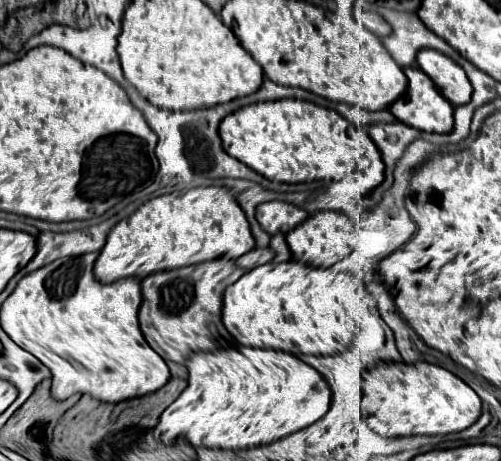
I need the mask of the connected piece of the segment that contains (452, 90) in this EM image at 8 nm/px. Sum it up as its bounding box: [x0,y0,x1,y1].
[418,49,472,105]

